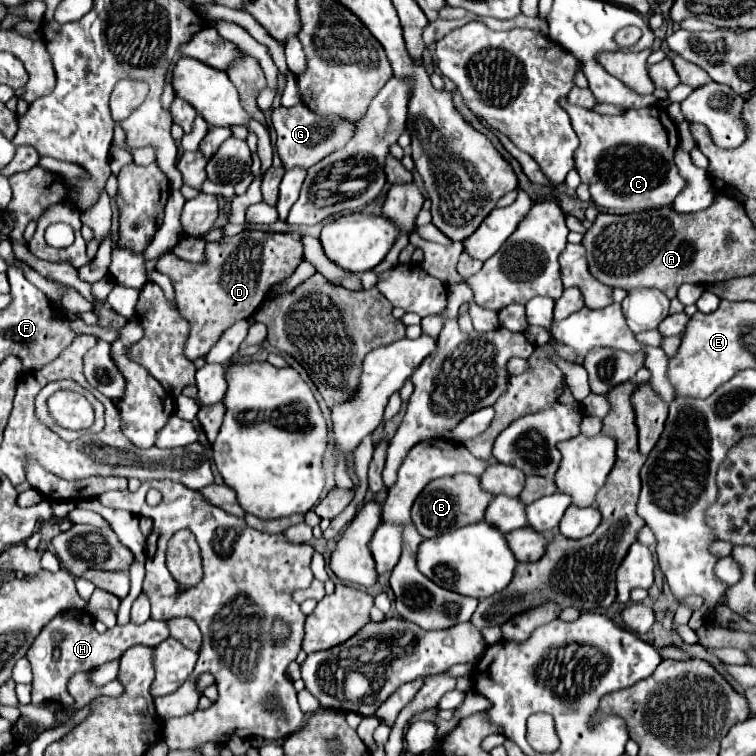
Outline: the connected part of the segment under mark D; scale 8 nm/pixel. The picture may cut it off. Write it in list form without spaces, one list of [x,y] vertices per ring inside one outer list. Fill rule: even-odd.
[[[248,230],[248,232],[236,234],[236,236],[222,238],[220,242],[206,244],[206,256],[204,256],[202,264],[186,266],[186,262],[182,258],[174,256],[172,252],[166,252],[164,256],[160,256],[156,262],[156,270],[170,276],[172,286],[176,290],[178,312],[182,314],[182,318],[186,318],[190,322],[190,336],[188,336],[186,348],[184,348],[186,358],[196,360],[196,358],[204,356],[226,328],[230,328],[236,320],[250,318],[258,310],[262,300],[268,296],[272,284],[278,280],[284,280],[286,276],[290,276],[296,270],[296,266],[302,262],[302,254],[304,254],[302,234],[298,234],[298,232],[280,234],[280,232]]]

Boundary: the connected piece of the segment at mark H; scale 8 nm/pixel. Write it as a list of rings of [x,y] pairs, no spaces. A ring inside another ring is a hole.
[[[66,610],[58,616],[54,616],[38,634],[38,638],[34,640],[34,644],[30,646],[26,658],[32,664],[32,674],[34,674],[34,682],[32,682],[32,704],[40,704],[40,702],[60,702],[62,704],[62,712],[56,716],[56,728],[64,726],[64,716],[68,718],[74,712],[74,698],[68,694],[66,690],[66,682],[74,672],[82,672],[82,670],[94,670],[104,662],[110,662],[114,658],[120,658],[128,648],[144,644],[144,646],[156,646],[162,640],[166,640],[168,628],[164,622],[158,620],[148,620],[140,626],[134,624],[126,624],[126,626],[116,626],[112,630],[106,630],[104,634],[98,634],[94,628],[94,618],[86,612],[86,610]],[[54,632],[62,632],[64,638],[60,642],[54,640]],[[54,648],[60,648],[60,660],[54,662],[52,660],[52,652]]]

